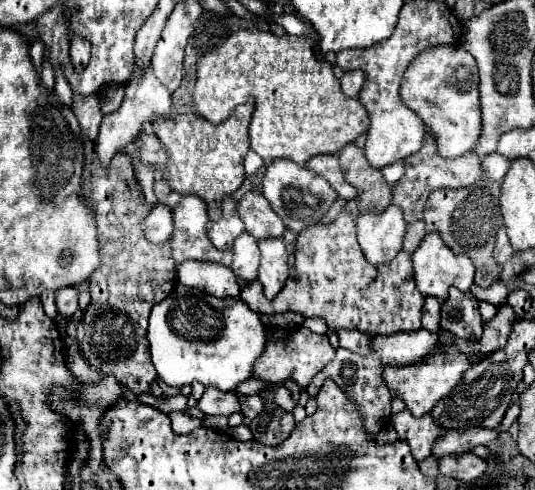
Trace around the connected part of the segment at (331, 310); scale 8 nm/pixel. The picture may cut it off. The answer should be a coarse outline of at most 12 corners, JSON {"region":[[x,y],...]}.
{"region":[[353,214],[301,230],[297,280],[273,300],[241,300],[295,310],[334,331],[419,330],[425,298],[411,254],[385,266],[359,248]]}

